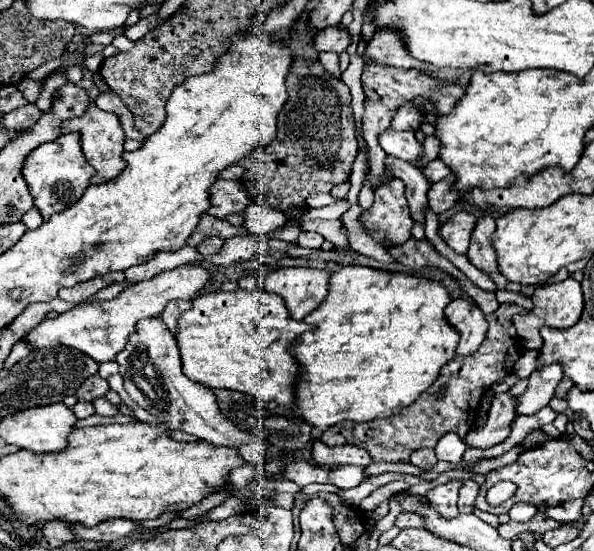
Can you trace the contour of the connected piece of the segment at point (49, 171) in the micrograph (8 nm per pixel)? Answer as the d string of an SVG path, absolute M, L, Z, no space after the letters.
M67 133L55 141L39 145L25 159L23 175L27 179L27 187L33 195L33 205L43 215L43 221L47 221L53 213L59 213L59 211L65 211L67 207L71 207L83 195L83 191L93 175L93 169L89 169L89 165L79 165L81 163L79 147L81 147L79 133Z

